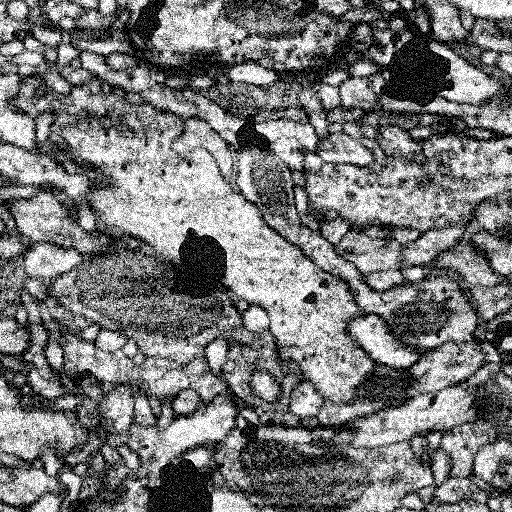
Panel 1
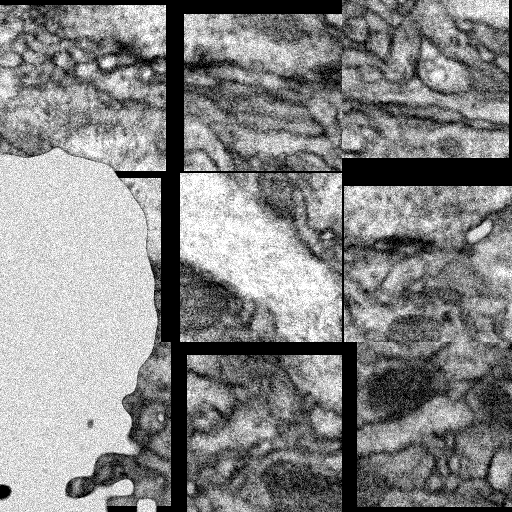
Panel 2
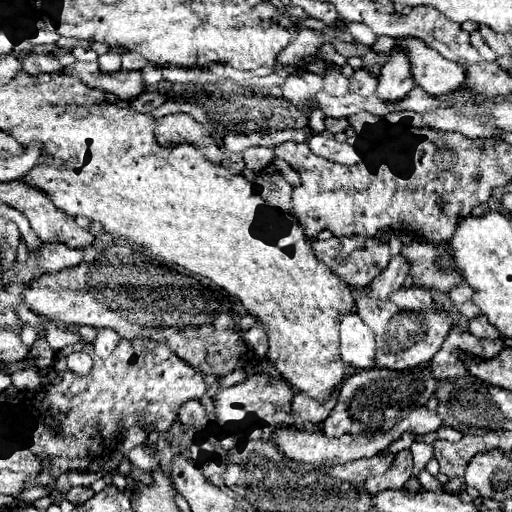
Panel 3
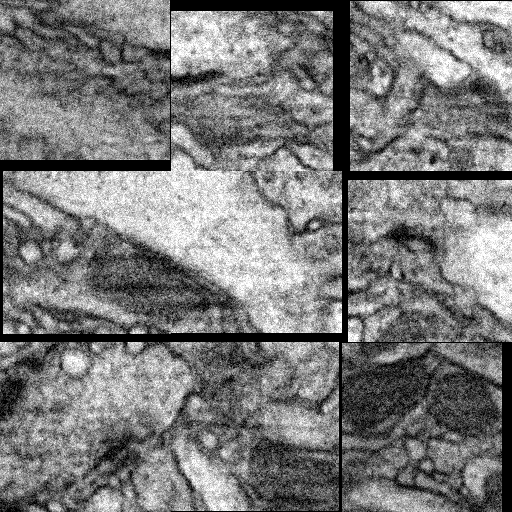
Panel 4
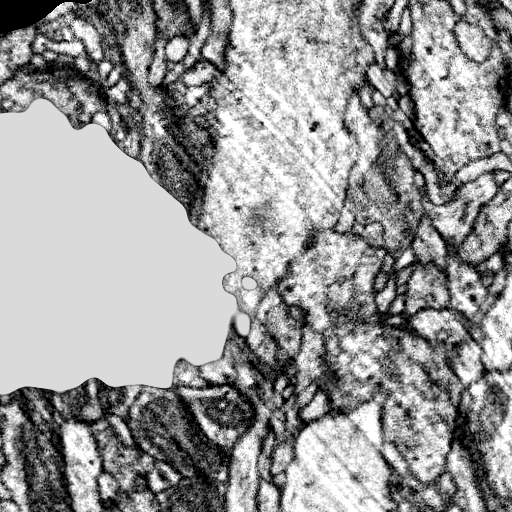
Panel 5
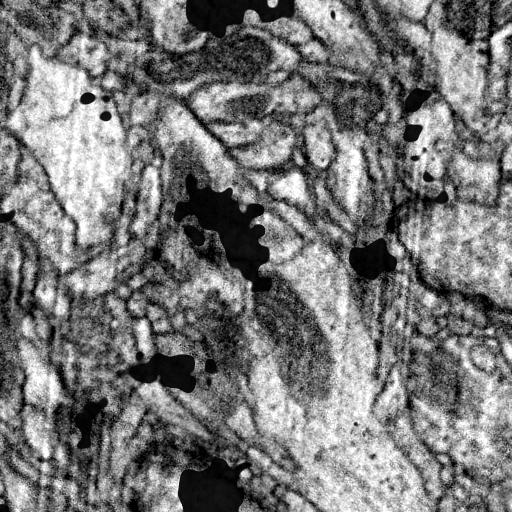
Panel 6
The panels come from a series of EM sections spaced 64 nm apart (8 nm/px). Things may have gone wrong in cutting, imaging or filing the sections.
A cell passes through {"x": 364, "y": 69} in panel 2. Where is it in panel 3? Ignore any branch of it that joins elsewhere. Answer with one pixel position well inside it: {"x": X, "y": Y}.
{"x": 364, "y": 83}

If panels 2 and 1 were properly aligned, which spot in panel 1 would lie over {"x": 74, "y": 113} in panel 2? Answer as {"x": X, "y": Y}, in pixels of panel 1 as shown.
{"x": 74, "y": 105}

